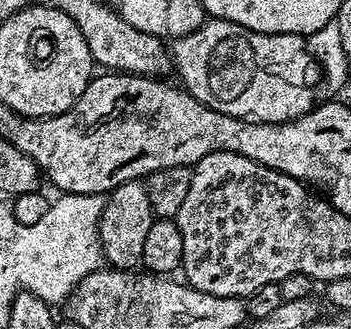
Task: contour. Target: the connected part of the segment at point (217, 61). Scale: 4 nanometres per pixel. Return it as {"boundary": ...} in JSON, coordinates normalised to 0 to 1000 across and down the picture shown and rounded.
{"boundary":[[[595,58],[578,85],[567,85],[558,97],[544,97],[527,109],[504,109],[487,125],[484,167],[490,176],[490,204],[499,228],[513,228],[510,252],[524,277],[553,295],[564,310],[575,310],[587,322],[598,322],[598,334],[621,334],[621,347],[655,347],[681,365],[721,365],[738,377],[801,377],[818,365],[843,365],[852,353],[869,353],[872,343],[889,337],[895,325],[895,301],[889,304],[889,264],[909,243],[917,243],[917,210],[900,191],[900,179],[889,173],[877,152],[869,112],[840,109],[838,103],[758,103],[755,97],[726,97],[701,79],[678,79],[652,61]]]}

